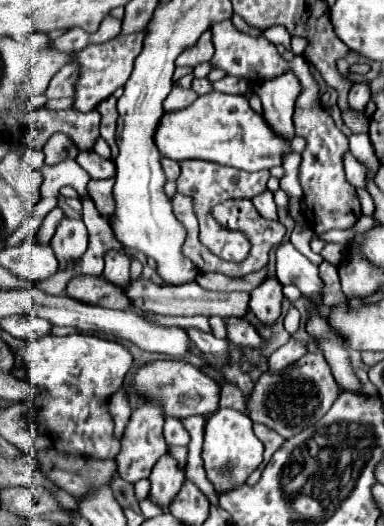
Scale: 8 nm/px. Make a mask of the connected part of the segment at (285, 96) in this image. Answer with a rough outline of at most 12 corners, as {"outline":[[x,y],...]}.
{"outline":[[287,72],[255,84],[263,118],[285,142],[293,140],[299,80]]}

